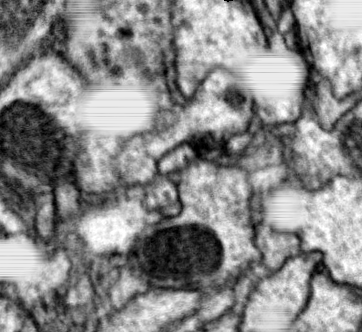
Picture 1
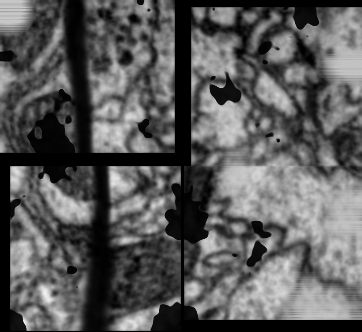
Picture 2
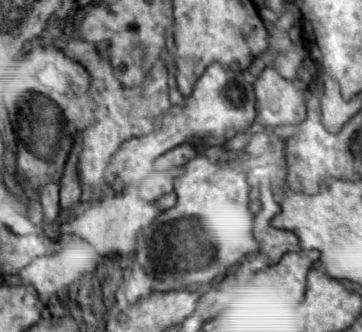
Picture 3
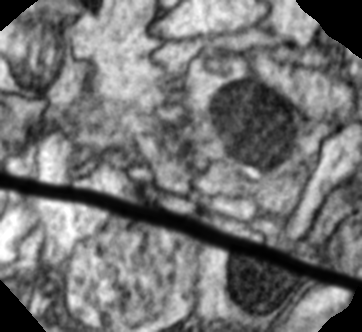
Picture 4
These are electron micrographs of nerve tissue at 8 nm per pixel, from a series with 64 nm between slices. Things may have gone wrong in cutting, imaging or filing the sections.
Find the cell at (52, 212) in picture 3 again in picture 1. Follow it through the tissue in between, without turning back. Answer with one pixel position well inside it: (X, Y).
(45, 204)

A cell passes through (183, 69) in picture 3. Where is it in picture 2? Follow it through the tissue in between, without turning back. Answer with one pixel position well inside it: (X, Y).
(199, 55)

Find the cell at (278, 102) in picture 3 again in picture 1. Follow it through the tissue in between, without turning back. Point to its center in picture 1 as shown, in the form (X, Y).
(273, 103)

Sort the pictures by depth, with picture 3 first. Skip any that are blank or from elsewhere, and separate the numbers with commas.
3, 1, 4, 2

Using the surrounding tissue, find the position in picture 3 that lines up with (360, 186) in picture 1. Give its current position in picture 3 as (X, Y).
(359, 193)

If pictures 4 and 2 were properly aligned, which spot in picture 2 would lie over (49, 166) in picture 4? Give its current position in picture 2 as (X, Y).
(276, 97)

